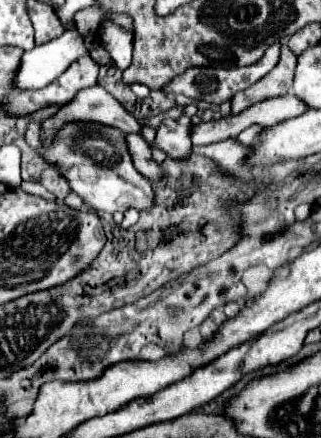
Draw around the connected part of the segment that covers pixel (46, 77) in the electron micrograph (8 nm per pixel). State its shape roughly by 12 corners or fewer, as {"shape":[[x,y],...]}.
{"shape":[[72,30],[22,56],[16,84],[46,86],[88,54]]}

